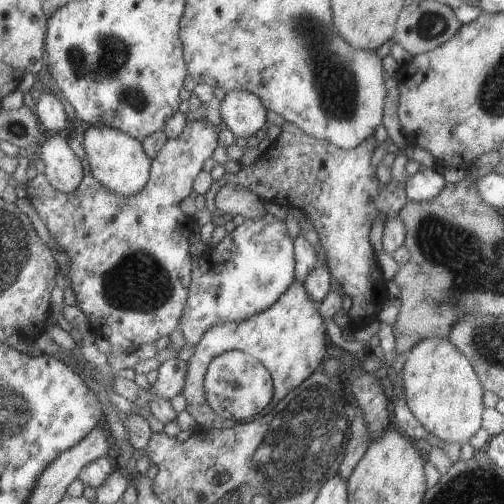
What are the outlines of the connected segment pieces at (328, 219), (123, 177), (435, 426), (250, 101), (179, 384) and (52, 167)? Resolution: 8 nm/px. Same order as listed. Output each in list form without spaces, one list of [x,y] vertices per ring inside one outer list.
[[[286,121],[281,134],[254,164],[245,166],[236,174],[225,173],[220,180],[213,182],[205,195],[206,209],[211,213],[217,210],[216,194],[226,185],[243,187],[265,203],[300,209],[316,228],[320,244],[327,251],[331,276],[344,288],[344,295],[350,294],[353,306],[348,317],[353,329],[374,321],[374,315],[382,310],[389,297],[388,281],[370,245],[372,225],[378,216],[390,218],[392,208],[402,209],[409,202],[404,182],[392,179],[383,185],[376,178],[372,157],[377,147],[373,135],[355,148],[342,149],[328,140],[306,135],[296,124]]]
[[[89,125],[84,132],[84,151],[90,161],[91,174],[103,187],[121,196],[138,195],[148,183],[152,160],[146,155],[141,142],[107,125]]]
[[[430,336],[408,353],[403,369],[403,388],[409,410],[426,428],[434,442],[464,444],[481,429],[484,388],[472,364],[446,337]]]
[[[244,90],[227,92],[220,108],[222,120],[238,139],[248,139],[265,129],[267,114],[258,96]]]
[[[178,357],[164,362],[158,366],[158,379],[148,392],[164,399],[180,395],[183,392],[187,369],[187,362]]]
[[[47,134],[38,146],[36,156],[46,165],[44,174],[50,185],[58,192],[72,193],[84,177],[81,159],[70,148],[64,134]]]

